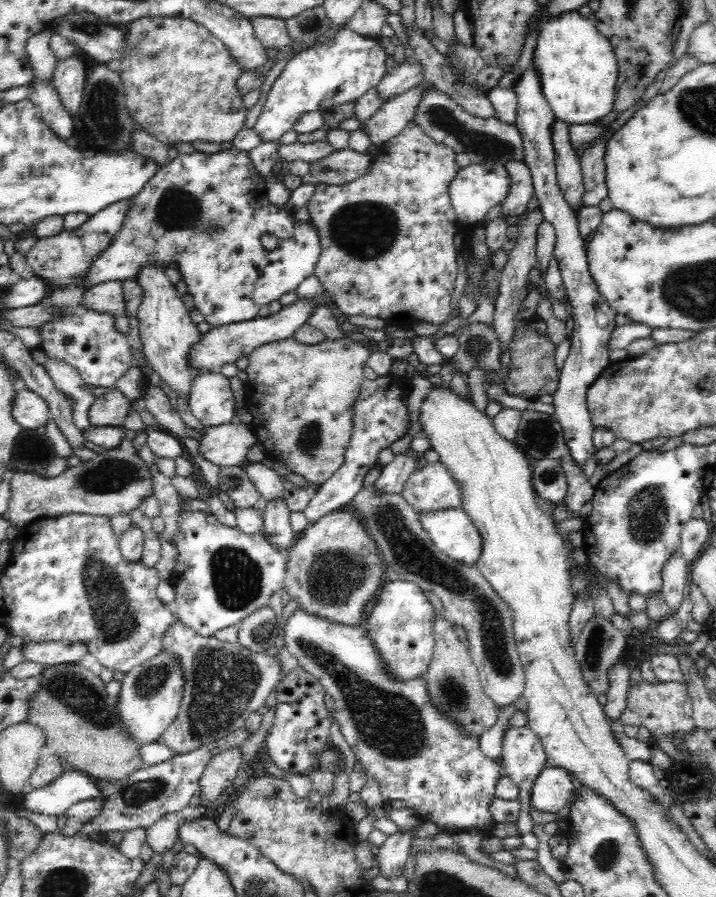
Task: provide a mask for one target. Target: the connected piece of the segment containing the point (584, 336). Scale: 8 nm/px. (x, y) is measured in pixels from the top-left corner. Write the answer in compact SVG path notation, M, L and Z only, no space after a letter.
M530 68L520 74L515 82L518 99L517 117L515 126L522 137L524 162L531 170L534 191L539 202L539 210L547 221L555 228L556 240L553 248L553 258L558 261L564 286L567 290L569 306L572 306L574 330L569 355L559 372L559 382L556 393L553 395L554 418L560 424L563 438L567 443L572 461L583 470L589 460L599 454L593 440L595 427L592 425L592 416L587 404L587 392L590 385L600 376L600 373L609 365L606 342L614 330L614 311L606 305L604 297L596 290L596 283L590 277L588 263L586 263L586 241L580 236L576 212L566 202L560 191L557 181L557 172L554 162L554 147L550 137L550 126L554 122L554 111L550 110L540 91L540 79L536 69Z

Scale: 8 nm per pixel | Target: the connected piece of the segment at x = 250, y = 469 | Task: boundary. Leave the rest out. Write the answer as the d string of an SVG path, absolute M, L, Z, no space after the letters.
M258 462L256 464L245 465L244 470L249 477L250 483L256 488L256 492L266 502L278 499L284 500L284 480L274 470L270 470L270 468L266 468L266 466Z

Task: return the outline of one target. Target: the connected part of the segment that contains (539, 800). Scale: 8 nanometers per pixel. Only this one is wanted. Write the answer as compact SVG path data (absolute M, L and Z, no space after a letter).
M546 766L530 788L529 808L548 814L557 814L570 804L574 793L568 771Z

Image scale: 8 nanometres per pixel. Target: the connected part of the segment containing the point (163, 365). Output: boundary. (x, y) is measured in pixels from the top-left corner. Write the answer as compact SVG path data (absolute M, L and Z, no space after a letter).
M140 264L133 280L142 288L142 300L137 310L139 319L139 335L152 370L160 376L173 391L180 396L189 396L190 382L198 375L196 369L190 367L186 354L188 348L200 340L197 324L190 319L189 311L182 303L182 296L176 293L175 284L170 281L163 264Z

